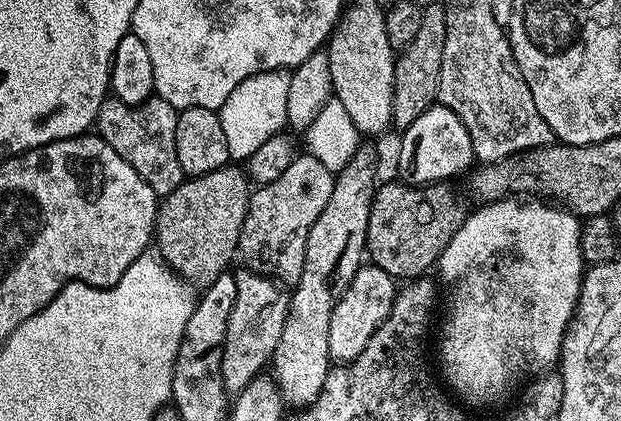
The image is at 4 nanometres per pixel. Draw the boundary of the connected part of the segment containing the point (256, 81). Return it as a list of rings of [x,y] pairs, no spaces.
[[[265,70],[248,76],[236,88],[232,96],[224,100],[218,110],[220,128],[224,128],[224,140],[228,140],[228,152],[231,159],[245,160],[264,144],[273,134],[283,133],[287,125],[286,109],[288,108],[288,86],[290,74],[285,70]]]

